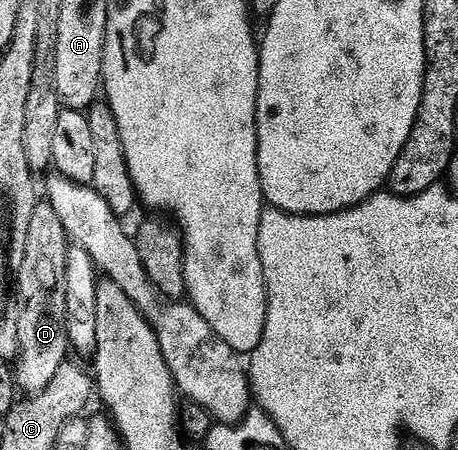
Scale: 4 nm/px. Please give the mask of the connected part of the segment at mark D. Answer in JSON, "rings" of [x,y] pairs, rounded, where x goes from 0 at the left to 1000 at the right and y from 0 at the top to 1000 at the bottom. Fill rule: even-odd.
{"rings":[[[85,444],[83,458],[70,469],[70,498],[61,504],[61,549],[57,551],[57,564],[52,567],[52,584],[44,593],[44,629],[39,631],[39,667],[48,673],[48,698],[44,700],[44,771],[46,780],[39,782],[35,796],[35,836],[39,840],[39,862],[50,876],[81,878],[94,873],[105,860],[105,851],[114,851],[114,842],[122,842],[122,833],[131,824],[131,816],[146,809],[148,796],[144,793],[157,784],[151,753],[151,709],[148,700],[148,656],[146,656],[146,616],[151,611],[151,562],[157,551],[157,538],[148,520],[144,520],[144,507],[140,496],[131,491],[131,478],[111,460],[107,444]]]}

